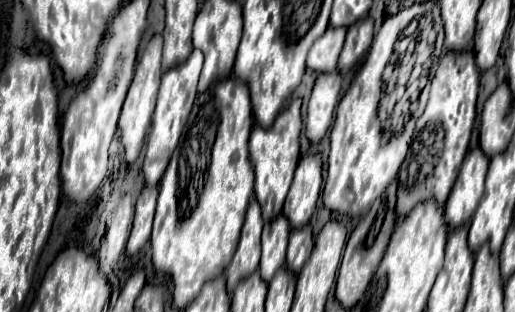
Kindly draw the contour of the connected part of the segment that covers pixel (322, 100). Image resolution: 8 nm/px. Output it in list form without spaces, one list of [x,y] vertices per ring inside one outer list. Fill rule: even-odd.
[[[338,69],[318,75],[306,113],[306,137],[312,143],[318,143],[328,131],[334,117],[334,109],[338,105],[340,87],[342,87],[342,77]]]

